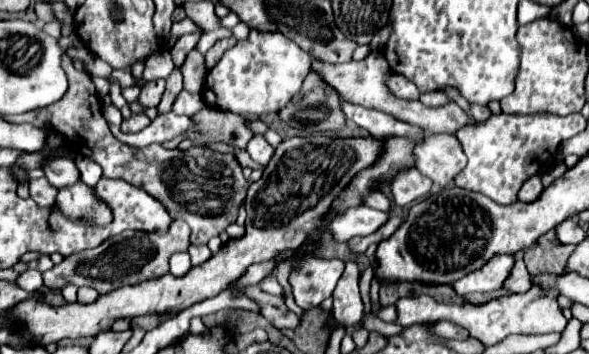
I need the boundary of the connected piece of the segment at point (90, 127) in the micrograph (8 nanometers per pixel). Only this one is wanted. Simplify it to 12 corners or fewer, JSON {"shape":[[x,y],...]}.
{"shape":[[70,56],[66,94],[16,122],[76,132],[80,150],[160,200],[206,244],[236,222],[250,182],[234,154],[132,148]]}

